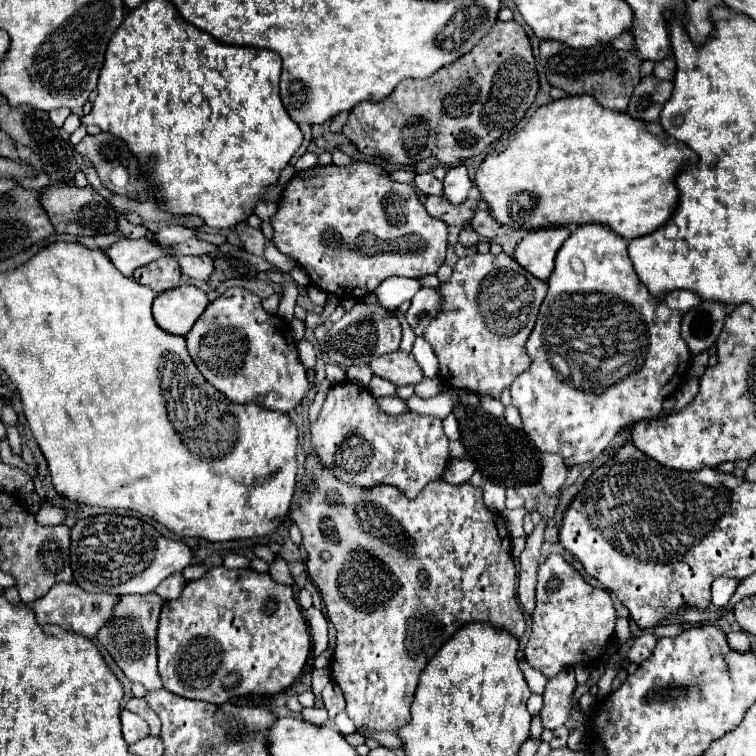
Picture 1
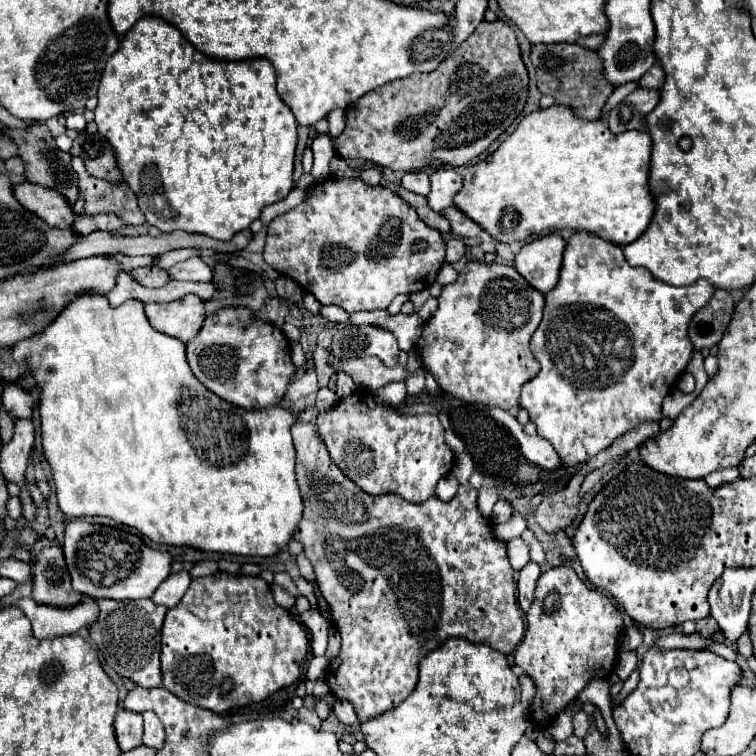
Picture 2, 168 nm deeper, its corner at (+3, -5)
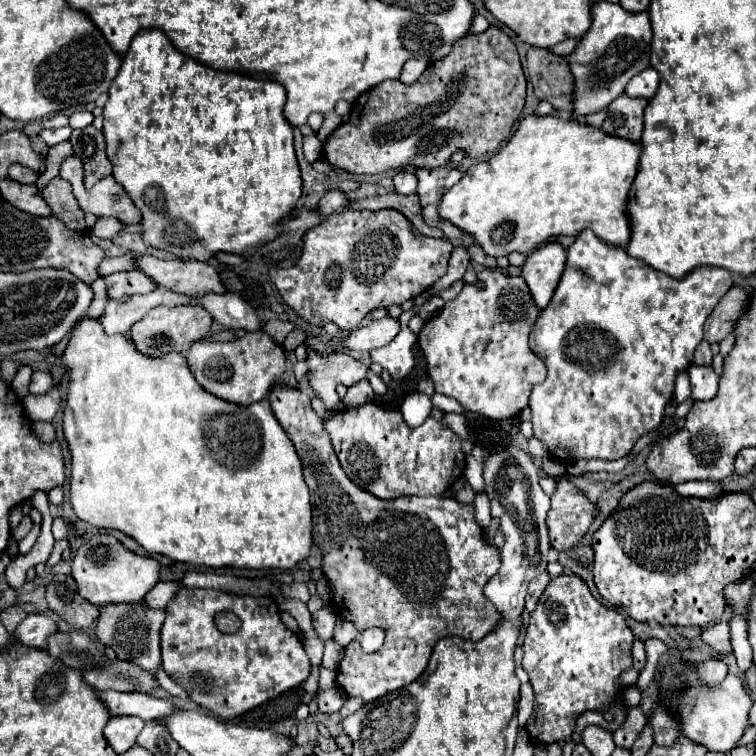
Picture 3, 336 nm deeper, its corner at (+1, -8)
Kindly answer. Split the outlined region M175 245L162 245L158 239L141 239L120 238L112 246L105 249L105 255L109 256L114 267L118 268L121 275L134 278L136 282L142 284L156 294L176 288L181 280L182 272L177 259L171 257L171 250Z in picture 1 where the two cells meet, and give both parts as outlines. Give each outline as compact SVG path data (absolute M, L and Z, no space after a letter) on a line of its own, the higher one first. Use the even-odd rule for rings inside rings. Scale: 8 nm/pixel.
M124 237L114 242L112 246L108 246L105 255L109 256L121 275L132 277L133 271L137 268L162 257L171 257L173 248L175 245L162 245L158 239Z
M162 257L134 270L132 278L156 294L176 288L181 280L182 272L177 259L174 257Z

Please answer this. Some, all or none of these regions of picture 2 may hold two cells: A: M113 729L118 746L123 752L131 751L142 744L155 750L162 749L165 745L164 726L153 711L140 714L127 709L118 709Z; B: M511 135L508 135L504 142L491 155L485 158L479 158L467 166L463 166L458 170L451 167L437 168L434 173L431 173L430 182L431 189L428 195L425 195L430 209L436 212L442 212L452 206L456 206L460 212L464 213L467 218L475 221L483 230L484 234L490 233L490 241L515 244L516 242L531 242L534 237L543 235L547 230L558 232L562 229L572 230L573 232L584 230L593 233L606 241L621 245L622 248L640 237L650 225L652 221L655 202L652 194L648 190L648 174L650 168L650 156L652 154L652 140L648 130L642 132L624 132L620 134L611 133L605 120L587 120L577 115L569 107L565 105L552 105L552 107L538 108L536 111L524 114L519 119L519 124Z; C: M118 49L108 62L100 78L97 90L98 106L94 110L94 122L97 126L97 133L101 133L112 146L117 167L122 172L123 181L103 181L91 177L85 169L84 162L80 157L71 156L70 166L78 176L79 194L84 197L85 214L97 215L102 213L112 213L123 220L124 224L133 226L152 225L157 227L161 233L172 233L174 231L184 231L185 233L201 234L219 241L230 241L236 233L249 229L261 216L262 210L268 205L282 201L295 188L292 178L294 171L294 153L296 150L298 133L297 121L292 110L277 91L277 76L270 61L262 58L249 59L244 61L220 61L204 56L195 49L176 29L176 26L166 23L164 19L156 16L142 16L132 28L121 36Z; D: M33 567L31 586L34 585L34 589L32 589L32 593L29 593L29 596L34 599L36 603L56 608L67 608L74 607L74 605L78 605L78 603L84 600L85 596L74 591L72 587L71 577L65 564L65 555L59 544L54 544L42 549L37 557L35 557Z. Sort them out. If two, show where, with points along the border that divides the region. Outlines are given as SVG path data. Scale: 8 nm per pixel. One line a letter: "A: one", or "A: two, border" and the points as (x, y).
A: two, border (141, 713), (141, 740), (143, 743)
B: two, border (460, 170), (462, 184), (453, 195), (453, 205)
C: two, border (123, 181), (134, 194), (145, 222)
D: one

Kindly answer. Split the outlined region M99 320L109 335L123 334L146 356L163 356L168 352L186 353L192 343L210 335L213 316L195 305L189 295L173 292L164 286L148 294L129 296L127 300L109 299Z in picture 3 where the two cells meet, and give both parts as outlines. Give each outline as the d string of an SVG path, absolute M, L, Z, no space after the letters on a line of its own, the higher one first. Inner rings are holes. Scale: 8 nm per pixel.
M157 286L156 290L152 290L148 294L132 295L127 300L109 299L104 314L100 316L99 320L106 334L127 335L133 324L142 320L152 308L174 307L189 302L191 302L189 295L173 292L164 286Z
M192 301L174 307L158 306L146 313L142 320L133 324L127 336L132 339L137 350L146 356L163 356L168 352L186 353L192 343L210 335L212 323L213 316Z

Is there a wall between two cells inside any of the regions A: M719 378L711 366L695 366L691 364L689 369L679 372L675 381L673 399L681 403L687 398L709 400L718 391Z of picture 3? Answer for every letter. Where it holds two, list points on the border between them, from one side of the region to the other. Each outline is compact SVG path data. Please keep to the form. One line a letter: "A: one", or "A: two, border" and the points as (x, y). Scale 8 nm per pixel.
A: two, border (689, 369), (689, 383), (691, 396)

